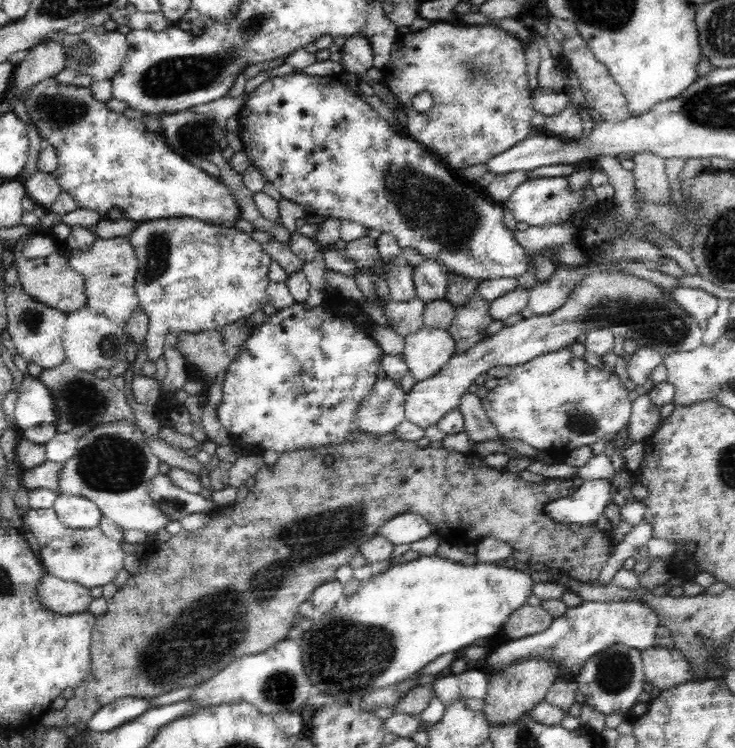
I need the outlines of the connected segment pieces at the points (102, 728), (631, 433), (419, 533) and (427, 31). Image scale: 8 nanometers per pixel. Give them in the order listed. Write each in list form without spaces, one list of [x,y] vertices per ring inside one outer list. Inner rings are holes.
[[[124,697],[106,704],[98,710],[89,721],[87,730],[95,732],[109,732],[131,722],[151,708],[151,699],[138,697]]]
[[[645,393],[632,401],[632,412],[628,422],[628,437],[636,443],[642,443],[653,433],[656,422],[660,420],[660,409],[654,405],[652,397]]]
[[[406,512],[390,518],[378,528],[378,534],[396,544],[411,544],[433,534],[430,523],[418,514]]]
[[[448,21],[432,23],[428,28],[410,31],[402,35],[398,42],[394,42],[391,45],[390,60],[380,70],[382,73],[381,80],[397,96],[400,105],[407,112],[408,124],[406,130],[410,131],[414,140],[420,141],[426,149],[429,149],[429,152],[441,157],[441,160],[444,160],[445,164],[448,164],[455,171],[461,171],[463,168],[472,166],[472,164],[487,163],[490,158],[494,158],[498,153],[504,152],[508,148],[512,148],[514,144],[518,144],[518,141],[531,134],[530,124],[534,112],[531,95],[533,86],[527,73],[528,63],[526,62],[525,45],[510,31],[500,27],[492,27],[492,25],[467,25],[459,21],[456,23]],[[420,92],[430,92],[433,98],[433,106],[429,112],[422,113],[412,107],[412,98]]]

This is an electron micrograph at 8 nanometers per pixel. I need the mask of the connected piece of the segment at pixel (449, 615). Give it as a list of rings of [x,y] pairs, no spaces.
[[[437,553],[420,554],[412,561],[394,563],[382,574],[362,582],[354,593],[344,596],[335,608],[304,632],[299,645],[303,672],[310,684],[334,696],[336,702],[342,698],[358,707],[366,694],[414,678],[421,668],[442,654],[460,653],[463,647],[480,639],[496,638],[510,613],[528,605],[528,598],[533,594],[532,584],[534,580],[528,572],[510,566],[480,561],[468,565]]]

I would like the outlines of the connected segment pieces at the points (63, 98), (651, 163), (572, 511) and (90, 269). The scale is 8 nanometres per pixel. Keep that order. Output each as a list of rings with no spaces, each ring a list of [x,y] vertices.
[[[56,76],[44,77],[43,80],[40,81],[40,84],[28,94],[26,108],[30,110],[32,122],[38,126],[38,130],[46,136],[46,140],[50,142],[50,145],[56,148],[56,153],[58,153],[58,166],[51,172],[52,175],[54,175],[56,182],[62,187],[62,190],[68,192],[68,194],[78,202],[80,208],[96,210],[96,212],[104,218],[111,208],[117,206],[123,211],[122,218],[138,223],[171,217],[190,217],[191,219],[202,220],[209,224],[232,226],[241,218],[240,205],[236,202],[236,197],[234,197],[228,186],[226,186],[220,178],[208,175],[198,165],[192,164],[189,160],[186,160],[176,149],[170,148],[164,135],[146,132],[146,128],[144,128],[142,122],[138,122],[138,120],[128,120],[128,118],[124,118],[124,116],[118,114],[118,112],[110,112],[110,110],[106,108],[104,102],[94,100],[89,87],[85,85],[60,83]]]
[[[648,151],[639,152],[632,158],[635,186],[638,191],[652,203],[672,201],[670,182],[666,175],[666,159]]]
[[[606,478],[586,480],[569,498],[550,502],[546,515],[566,525],[586,524],[598,520],[611,500],[612,487]]]
[[[129,236],[111,237],[108,240],[96,238],[91,250],[82,252],[73,250],[66,243],[59,246],[74,270],[85,274],[86,281],[86,303],[88,308],[94,308],[97,312],[105,313],[112,320],[125,326],[130,320],[130,314],[139,306],[135,290],[135,281],[138,275],[138,260],[134,248],[130,245]]]

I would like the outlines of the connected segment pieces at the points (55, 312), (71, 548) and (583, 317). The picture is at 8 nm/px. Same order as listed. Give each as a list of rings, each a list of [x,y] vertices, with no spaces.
[[[22,282],[10,290],[4,284],[4,303],[6,303],[8,324],[7,330],[11,336],[18,355],[27,364],[34,363],[44,370],[50,370],[62,365],[66,358],[63,345],[63,334],[68,314],[58,308],[50,308],[48,304],[42,304],[37,298],[30,297],[22,289]]]
[[[17,508],[19,519],[22,520],[20,530],[27,528],[28,532],[37,538],[41,551],[37,554],[39,564],[42,566],[45,573],[48,573],[55,578],[62,579],[68,583],[78,583],[87,589],[94,588],[94,586],[106,586],[110,584],[114,577],[124,567],[124,554],[126,552],[122,549],[122,541],[111,539],[102,532],[99,526],[94,528],[73,528],[70,525],[64,525],[53,508],[47,509],[33,509],[22,510]]]
[[[596,271],[586,276],[564,306],[552,314],[533,314],[530,318],[502,328],[496,334],[484,336],[465,354],[454,355],[438,374],[415,382],[412,390],[406,394],[405,419],[423,429],[430,428],[447,412],[457,408],[460,397],[477,376],[486,374],[487,370],[496,366],[512,368],[526,364],[536,356],[571,348],[571,344],[580,342],[588,330],[607,328],[637,346],[648,346],[668,355],[676,351],[694,351],[703,344],[703,330],[699,323],[674,303],[670,291],[626,273]]]

